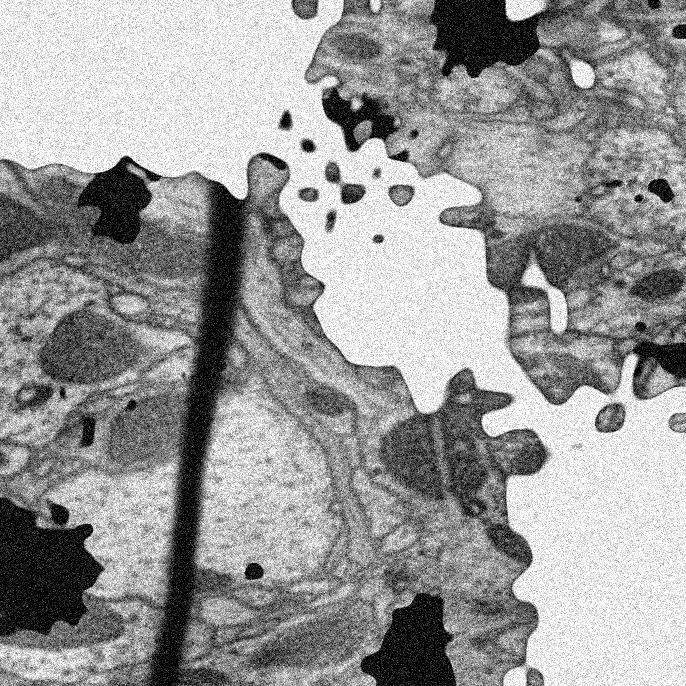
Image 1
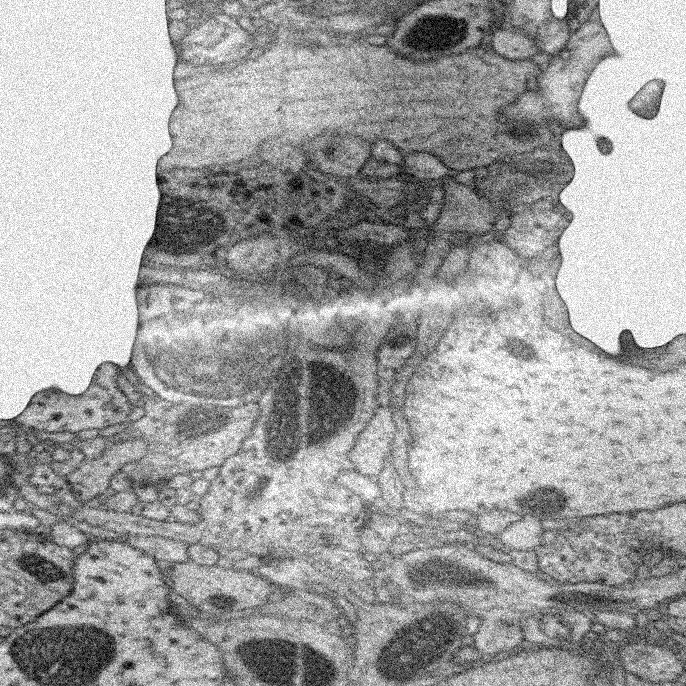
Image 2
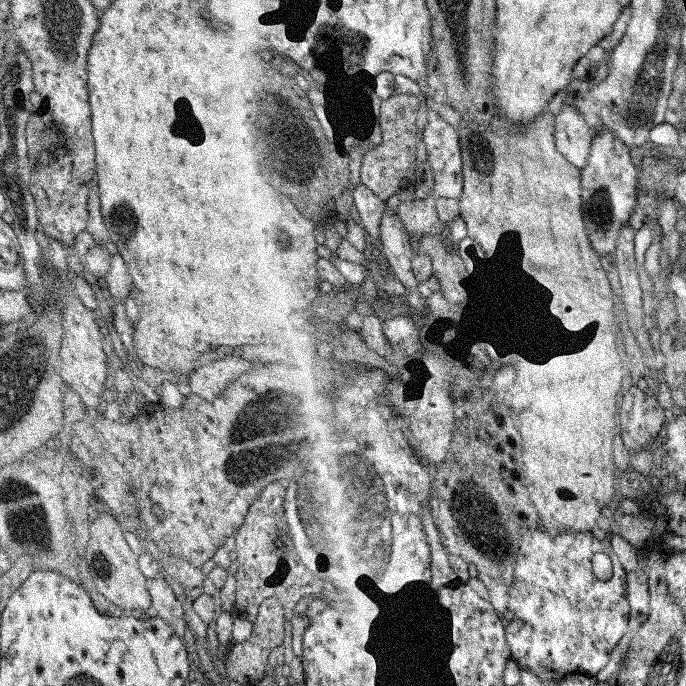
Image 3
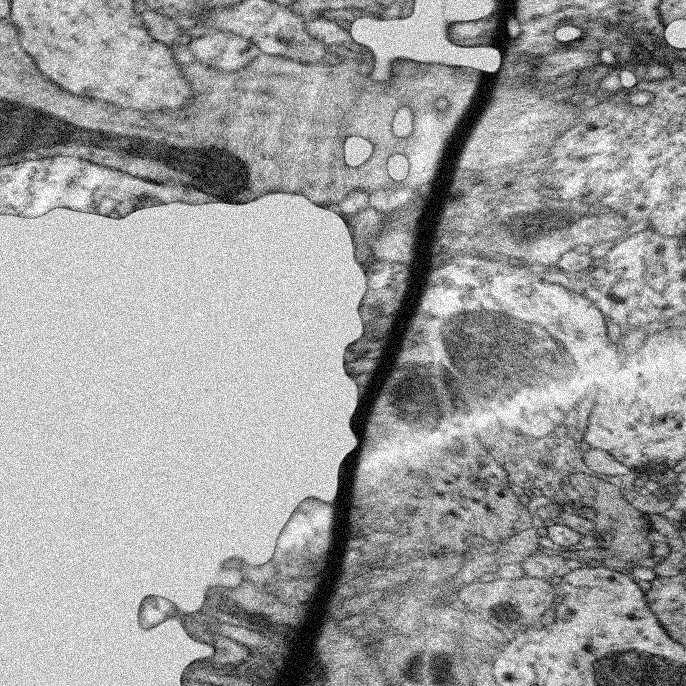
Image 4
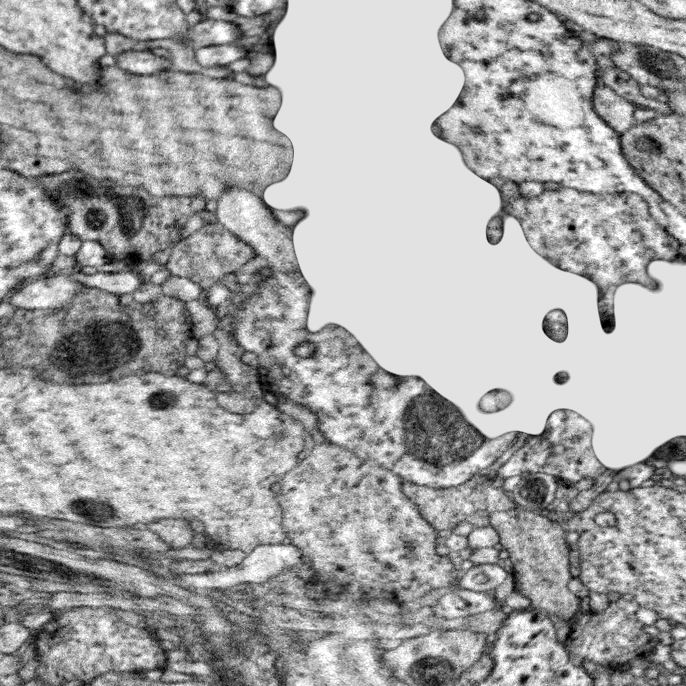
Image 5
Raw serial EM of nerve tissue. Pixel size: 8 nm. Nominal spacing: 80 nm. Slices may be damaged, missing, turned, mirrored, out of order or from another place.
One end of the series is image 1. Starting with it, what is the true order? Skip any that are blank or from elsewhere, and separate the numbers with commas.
1, 2, 3, 4, 5

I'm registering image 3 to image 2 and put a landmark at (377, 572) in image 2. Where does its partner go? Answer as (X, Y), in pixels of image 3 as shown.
(92, 407)

